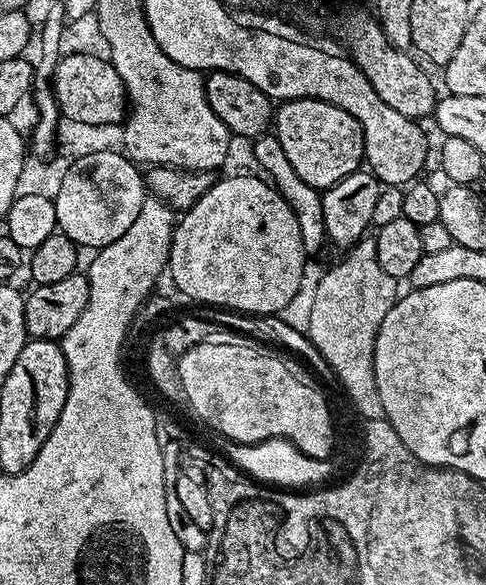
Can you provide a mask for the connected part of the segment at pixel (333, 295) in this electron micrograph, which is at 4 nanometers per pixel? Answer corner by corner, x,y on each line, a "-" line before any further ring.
369,239
362,240
344,254
345,257
334,269
329,269
317,281
313,289
313,302
309,305
309,329
307,336
309,342
327,359
331,367
336,384
345,388
349,401
362,413
365,421
379,421
385,416
383,411
383,399
379,399
379,387
375,383
375,367
373,356
375,355
375,343
379,335
379,327
383,319
387,319
387,311
399,299
399,281
379,267
376,258
376,247

